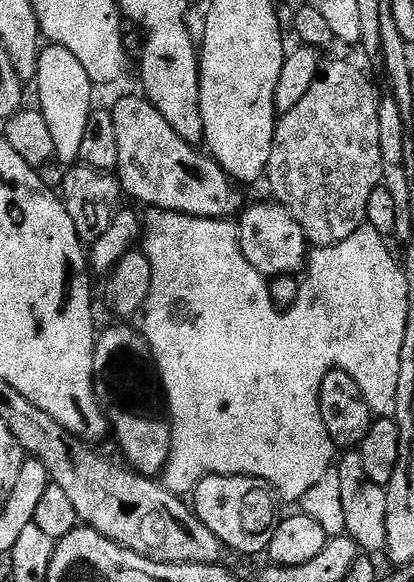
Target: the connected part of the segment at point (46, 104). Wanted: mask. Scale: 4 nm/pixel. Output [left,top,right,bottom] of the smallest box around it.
[34,43,95,166]

